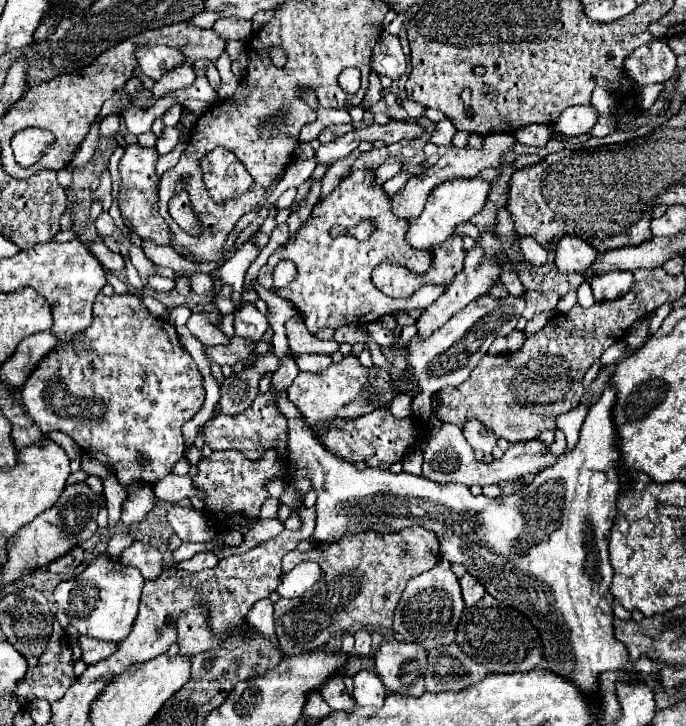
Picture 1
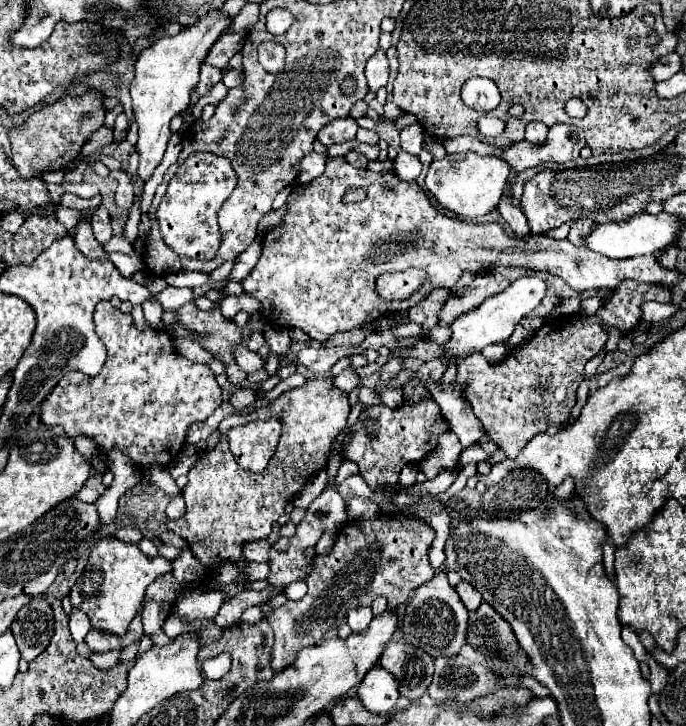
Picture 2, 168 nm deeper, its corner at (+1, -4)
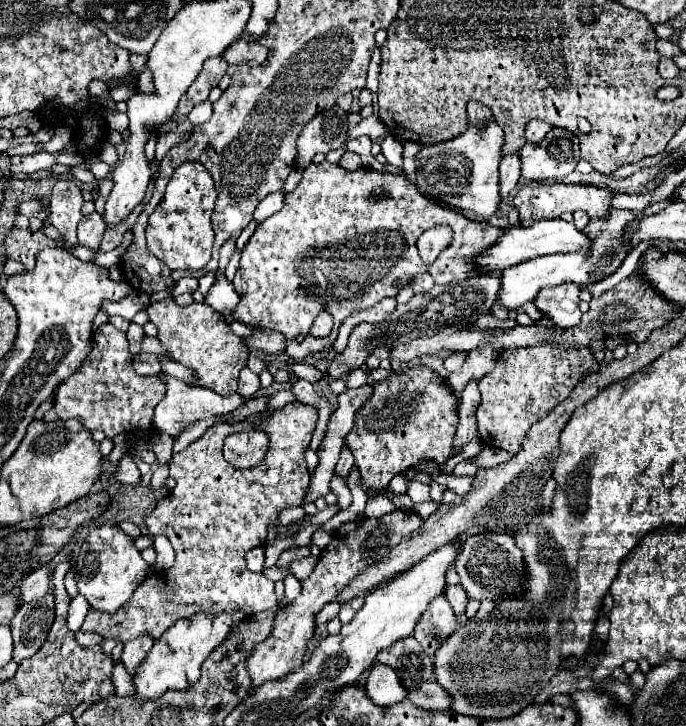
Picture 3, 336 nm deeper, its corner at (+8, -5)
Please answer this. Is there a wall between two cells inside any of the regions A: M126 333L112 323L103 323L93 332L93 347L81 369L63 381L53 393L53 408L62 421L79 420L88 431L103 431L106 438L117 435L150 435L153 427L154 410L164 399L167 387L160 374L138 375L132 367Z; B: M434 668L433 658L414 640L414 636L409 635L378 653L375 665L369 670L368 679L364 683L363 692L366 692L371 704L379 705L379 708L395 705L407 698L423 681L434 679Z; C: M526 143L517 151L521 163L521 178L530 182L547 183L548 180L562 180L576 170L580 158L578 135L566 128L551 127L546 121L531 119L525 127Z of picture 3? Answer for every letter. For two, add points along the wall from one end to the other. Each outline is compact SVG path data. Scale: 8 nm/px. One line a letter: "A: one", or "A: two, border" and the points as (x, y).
A: one
B: two, border (376, 662), (391, 668), (407, 694)
C: two, border (553, 127), (540, 141), (535, 143), (526, 142)

